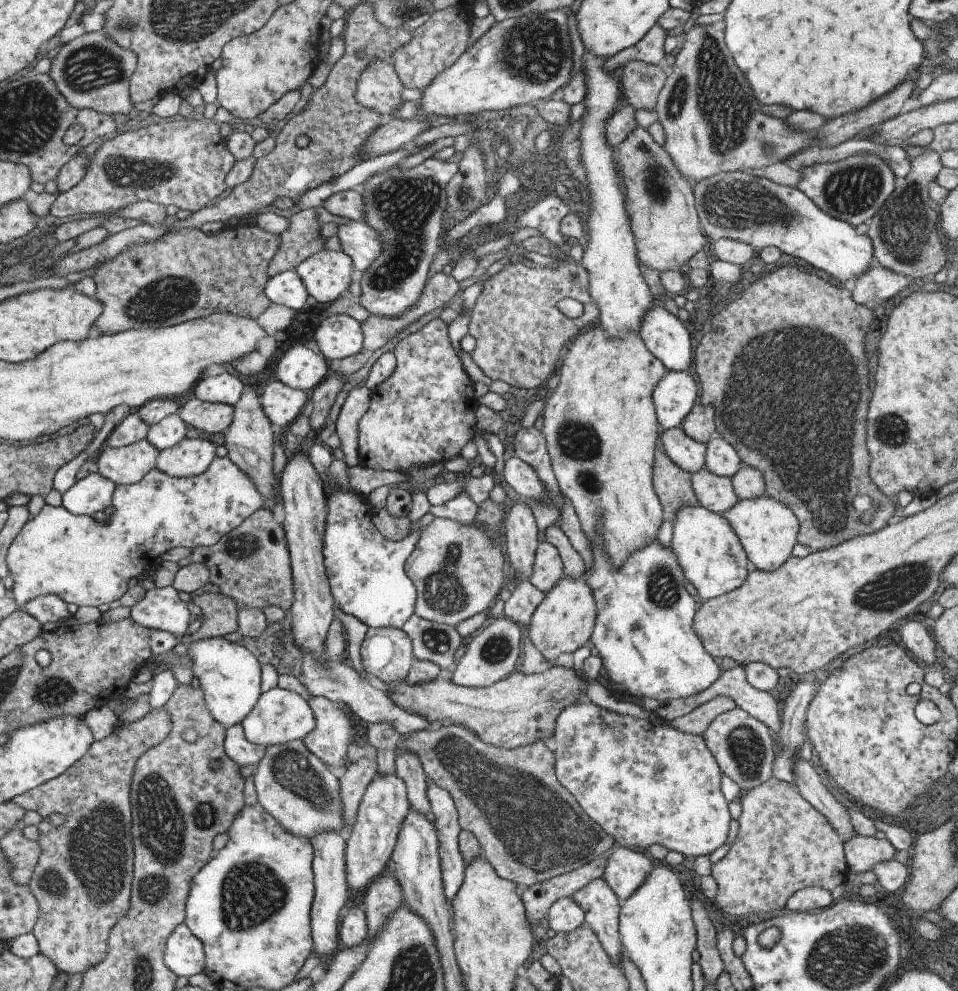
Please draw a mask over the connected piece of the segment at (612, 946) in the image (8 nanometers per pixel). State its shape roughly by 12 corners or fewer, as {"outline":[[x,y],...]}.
{"outline":[[601,877],[570,897],[620,966],[620,900]]}

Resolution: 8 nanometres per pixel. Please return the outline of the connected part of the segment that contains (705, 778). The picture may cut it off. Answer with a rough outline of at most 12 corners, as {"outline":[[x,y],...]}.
{"outline":[[575,704],[557,780],[620,847],[724,844],[701,735]]}

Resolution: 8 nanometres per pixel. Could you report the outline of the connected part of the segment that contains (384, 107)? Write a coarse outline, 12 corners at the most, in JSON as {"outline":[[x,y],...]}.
{"outline":[[377,57],[358,74],[354,99],[392,118],[403,102],[391,62]]}

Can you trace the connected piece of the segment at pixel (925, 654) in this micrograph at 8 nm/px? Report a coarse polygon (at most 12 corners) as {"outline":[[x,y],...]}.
{"outline":[[909,621],[899,633],[912,658],[940,667],[936,642],[919,622]]}

